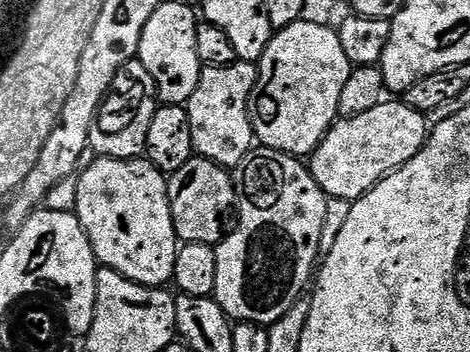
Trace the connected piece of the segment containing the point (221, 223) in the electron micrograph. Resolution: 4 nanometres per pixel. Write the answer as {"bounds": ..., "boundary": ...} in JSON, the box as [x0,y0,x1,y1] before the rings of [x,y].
{"bounds":[167,157,237,245],"boundary":[[[193,157],[181,169],[170,172],[167,196],[171,202],[171,216],[175,237],[183,243],[218,245],[228,234],[227,222],[232,222],[237,211],[237,187],[228,168],[218,167],[213,161]]]}

